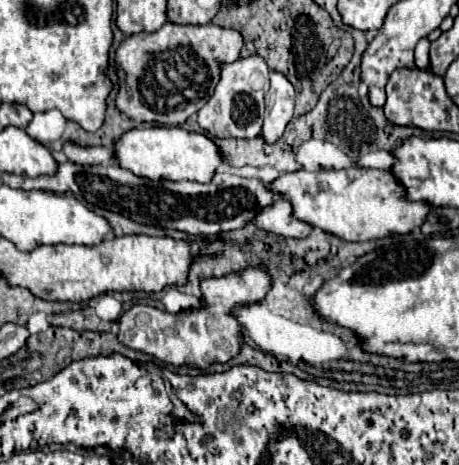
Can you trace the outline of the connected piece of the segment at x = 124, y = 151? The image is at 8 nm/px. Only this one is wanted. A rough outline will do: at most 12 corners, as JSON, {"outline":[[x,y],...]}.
{"outline":[[134,128],[114,142],[124,170],[208,182],[216,144],[176,128]]}

